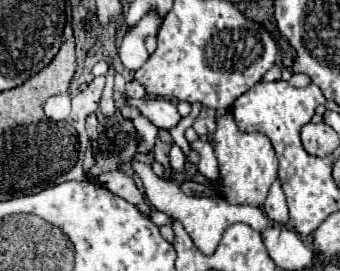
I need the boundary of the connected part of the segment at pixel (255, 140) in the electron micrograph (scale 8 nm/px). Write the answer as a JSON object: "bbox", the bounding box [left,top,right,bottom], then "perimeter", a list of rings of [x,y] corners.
{"bbox":[200,109,278,205],"perimeter":[[[218,109],[216,123],[218,123],[216,133],[200,137],[200,139],[206,143],[212,143],[214,155],[220,165],[226,201],[236,203],[236,205],[262,205],[272,181],[278,175],[278,159],[276,159],[272,141],[264,133],[240,131],[230,109]]]}

